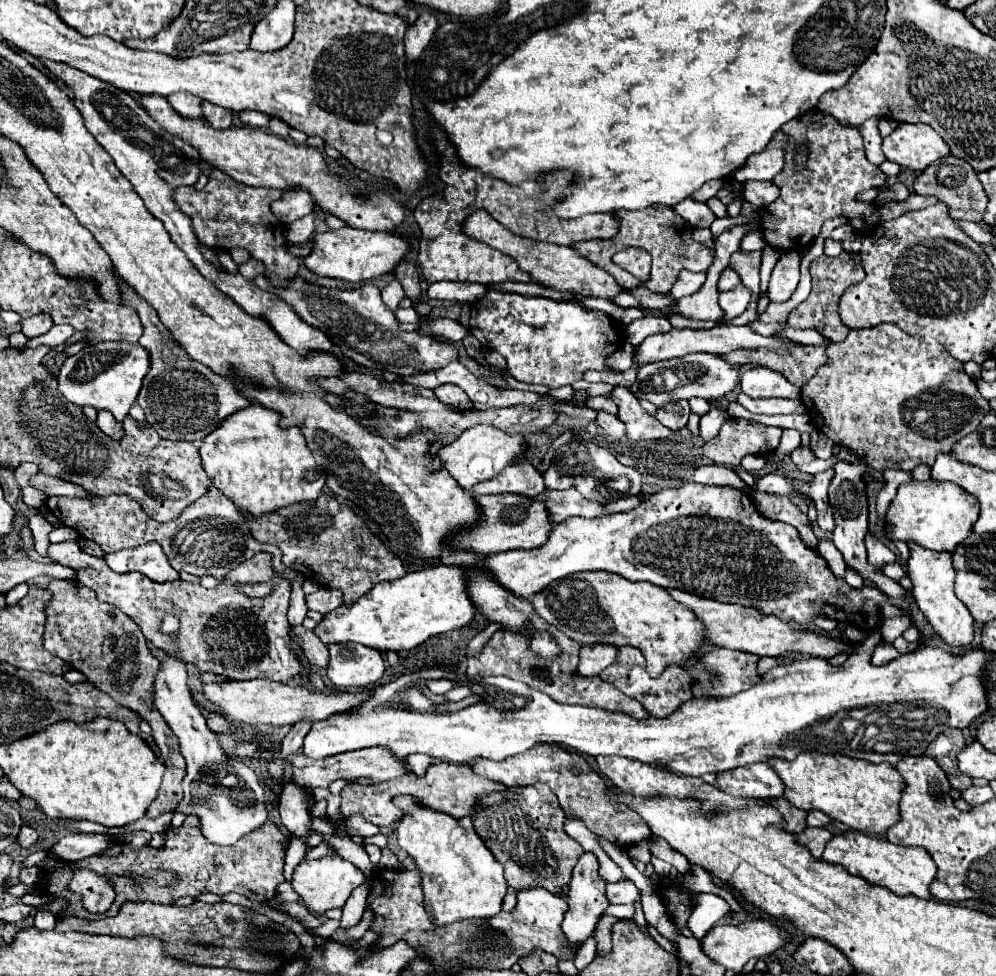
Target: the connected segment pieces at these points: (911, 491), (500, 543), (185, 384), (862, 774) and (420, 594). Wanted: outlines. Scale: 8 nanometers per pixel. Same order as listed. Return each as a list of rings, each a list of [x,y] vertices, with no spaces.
[[[931,479],[923,483],[903,483],[887,509],[885,537],[889,541],[903,541],[907,545],[917,543],[933,551],[953,551],[971,535],[977,517],[979,503],[955,483],[935,483]]]
[[[505,493],[505,495],[477,495],[483,511],[481,525],[473,529],[461,529],[451,537],[451,547],[469,549],[479,553],[505,553],[511,549],[537,549],[547,543],[553,523],[549,521],[549,511],[543,501],[529,499],[525,495]]]
[[[129,289],[129,301],[133,301],[133,309],[141,317],[145,331],[139,343],[143,345],[143,349],[149,351],[149,361],[151,361],[137,403],[143,407],[149,425],[163,439],[169,441],[205,439],[211,431],[215,431],[221,425],[223,419],[251,405],[245,397],[241,397],[233,389],[231,379],[225,379],[213,373],[209,367],[201,365],[199,361],[193,361],[185,353],[185,349],[177,345],[169,329],[159,321],[153,307],[145,299],[139,299],[137,293],[133,293],[133,289]]]
[[[815,751],[799,753],[793,761],[773,757],[767,759],[767,763],[785,783],[785,799],[795,807],[805,811],[819,809],[831,819],[867,835],[883,835],[889,825],[897,823],[899,793],[905,783],[901,781],[897,769],[893,769],[889,763],[875,765],[861,759],[851,759],[847,755],[819,755]]]
[[[433,565],[429,569],[405,573],[393,581],[383,581],[361,597],[361,601],[325,613],[313,633],[325,645],[361,643],[387,653],[413,649],[431,635],[463,627],[473,619],[473,615],[473,605],[465,593],[465,571]]]

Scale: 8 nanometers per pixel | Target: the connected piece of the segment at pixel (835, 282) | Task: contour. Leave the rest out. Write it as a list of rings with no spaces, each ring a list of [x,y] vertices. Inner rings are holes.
[[[841,253],[837,257],[821,255],[811,263],[809,271],[811,271],[811,279],[813,279],[811,295],[789,313],[787,323],[793,329],[817,329],[821,335],[825,335],[833,343],[843,341],[849,333],[849,327],[845,327],[839,317],[839,301],[841,301],[841,295],[845,293],[847,287],[863,281],[863,277],[865,277],[861,257],[859,257],[859,253]]]

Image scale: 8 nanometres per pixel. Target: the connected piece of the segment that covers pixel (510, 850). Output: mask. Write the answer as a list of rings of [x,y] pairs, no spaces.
[[[547,785],[507,787],[505,791],[485,793],[477,797],[471,819],[481,841],[503,865],[509,887],[543,887],[559,895],[563,885],[571,881],[573,865],[581,857],[583,847],[565,833],[565,813]]]

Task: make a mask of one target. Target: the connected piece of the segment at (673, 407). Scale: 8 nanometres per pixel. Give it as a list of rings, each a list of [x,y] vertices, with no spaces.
[[[685,399],[671,401],[663,407],[659,407],[653,413],[653,417],[669,429],[683,429],[687,425],[687,419],[689,419],[689,403]]]

